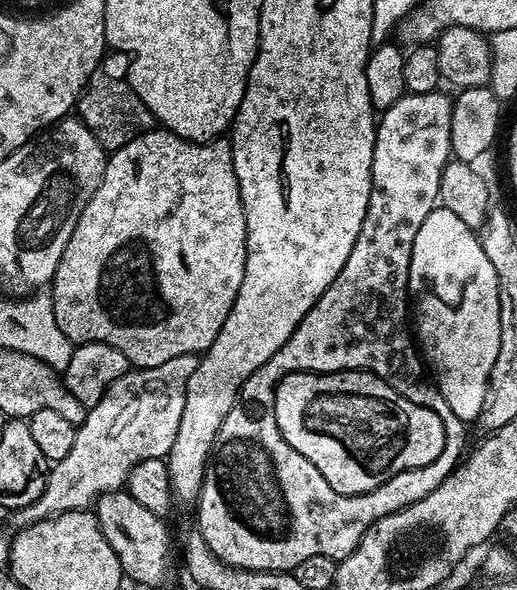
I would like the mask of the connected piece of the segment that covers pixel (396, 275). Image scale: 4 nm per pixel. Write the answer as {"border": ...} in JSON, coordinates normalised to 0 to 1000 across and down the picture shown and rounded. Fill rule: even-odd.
{"border":[[[847,151],[834,158],[803,158],[801,161],[785,158],[778,161],[772,171],[764,171],[764,178],[756,178],[747,188],[735,190],[733,200],[727,203],[725,253],[721,254],[721,271],[718,273],[718,341],[710,341],[710,368],[702,368],[702,381],[694,388],[694,402],[687,402],[687,417],[679,420],[679,436],[671,436],[671,449],[663,449],[663,456],[656,456],[656,469],[648,469],[648,476],[640,476],[640,483],[621,498],[617,510],[609,510],[609,517],[586,537],[586,544],[578,544],[571,564],[563,564],[563,571],[555,571],[547,592],[540,592],[540,598],[532,598],[532,605],[524,605],[509,619],[501,619],[501,625],[493,625],[493,632],[485,632],[485,639],[478,639],[478,646],[466,654],[466,664],[458,669],[458,678],[447,693],[447,700],[439,700],[431,720],[424,720],[424,734],[412,749],[412,766],[404,769],[404,786],[397,797],[397,814],[389,824],[389,841],[381,844],[377,864],[381,864],[383,886],[379,886],[379,892],[387,898],[393,917],[400,917],[408,937],[416,937],[416,944],[427,947],[439,958],[460,961],[462,964],[478,964],[480,968],[557,968],[563,971],[584,951],[596,951],[600,944],[640,944],[654,951],[669,947],[687,931],[687,924],[694,924],[702,903],[710,903],[716,890],[756,869],[764,869],[772,863],[779,863],[787,856],[803,856],[803,849],[818,849],[818,842],[826,842],[826,836],[841,836],[841,829],[849,829],[849,822],[857,822],[861,810],[882,795],[886,785],[892,783],[901,769],[901,712],[880,707],[880,700],[867,697],[865,680],[857,680],[857,673],[845,664],[843,654],[826,641],[826,629],[818,620],[809,583],[795,566],[795,502],[791,497],[795,422],[803,408],[803,395],[810,395],[810,381],[818,381],[818,375],[826,375],[826,368],[838,359],[838,353],[847,349],[849,307],[861,278],[870,275],[872,269],[876,168],[870,163],[861,163],[857,156],[859,153]],[[580,629],[611,629],[615,632],[716,629],[725,639],[733,639],[749,653],[756,653],[756,659],[764,659],[764,666],[787,673],[787,680],[847,700],[859,700],[861,753],[857,754],[857,768],[849,768],[849,775],[841,781],[834,781],[834,788],[812,792],[801,798],[772,802],[764,808],[741,815],[741,822],[733,822],[700,839],[648,836],[648,829],[640,829],[640,822],[632,822],[632,808],[625,808],[625,802],[617,802],[617,795],[609,795],[609,788],[602,788],[602,781],[594,781],[594,775],[586,775],[586,768],[578,768],[571,761],[563,761],[563,754],[555,754],[555,747],[547,741],[547,734],[540,734],[540,720],[532,714],[532,663],[547,639]]]}

